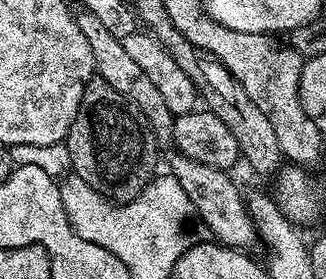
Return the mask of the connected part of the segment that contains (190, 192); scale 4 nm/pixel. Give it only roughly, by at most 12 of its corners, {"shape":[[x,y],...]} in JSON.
{"shape":[[172,153],[167,170],[213,240],[257,242],[233,177]]}

